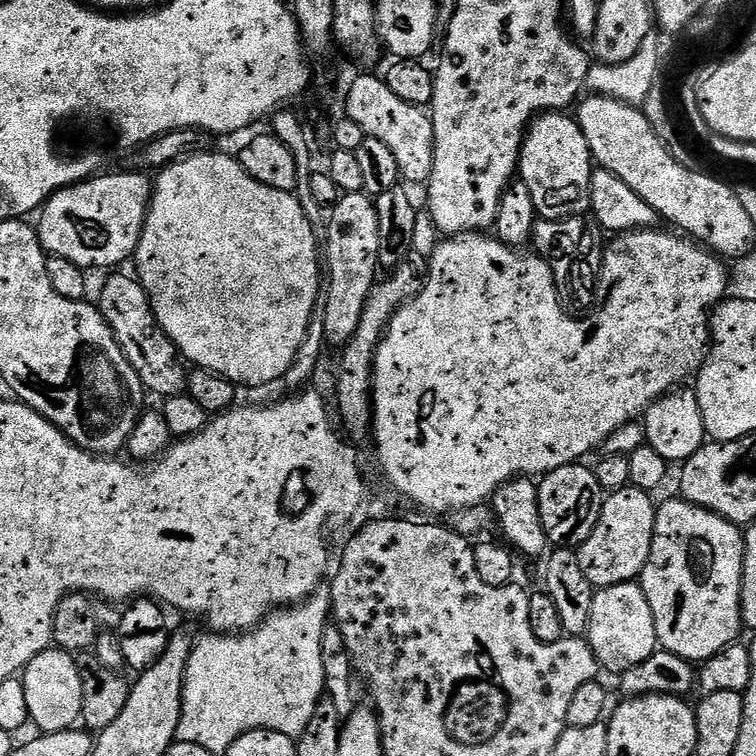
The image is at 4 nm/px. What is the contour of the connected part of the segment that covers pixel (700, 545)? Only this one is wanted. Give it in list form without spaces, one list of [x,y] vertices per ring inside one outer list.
[[[675,498],[662,503],[656,509],[656,521],[654,522],[654,538],[650,546],[650,558],[646,562],[643,572],[638,577],[640,588],[646,594],[646,602],[650,602],[650,610],[654,614],[654,626],[656,627],[656,638],[659,647],[663,651],[674,654],[678,658],[689,662],[703,662],[718,654],[724,648],[737,643],[739,632],[742,632],[742,621],[740,618],[740,591],[742,590],[742,578],[744,577],[744,532],[737,525],[724,520],[718,514],[714,514],[705,508],[699,508],[689,500]]]

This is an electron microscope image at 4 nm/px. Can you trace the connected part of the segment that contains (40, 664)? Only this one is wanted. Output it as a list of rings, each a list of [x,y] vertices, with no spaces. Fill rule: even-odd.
[[[53,646],[47,652],[38,654],[29,662],[22,673],[22,679],[26,686],[26,702],[30,705],[30,721],[37,724],[41,733],[64,732],[67,728],[73,727],[80,720],[82,710],[82,678],[78,674],[73,653],[62,652]]]

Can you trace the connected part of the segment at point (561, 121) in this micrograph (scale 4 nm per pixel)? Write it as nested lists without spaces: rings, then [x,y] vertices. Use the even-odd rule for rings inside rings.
[[[545,112],[533,119],[529,124],[527,133],[524,138],[524,144],[520,147],[520,166],[518,169],[518,179],[522,182],[526,182],[526,190],[530,190],[530,194],[534,198],[534,206],[536,207],[537,217],[546,220],[565,220],[571,216],[584,216],[590,209],[590,178],[594,171],[594,161],[592,158],[592,151],[590,146],[586,142],[584,132],[580,128],[579,123],[575,119],[572,120],[568,117],[568,114],[564,112]]]

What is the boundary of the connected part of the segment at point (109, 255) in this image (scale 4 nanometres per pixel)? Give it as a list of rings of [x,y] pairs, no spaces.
[[[112,172],[109,176],[104,175],[96,174],[81,184],[71,184],[68,188],[58,190],[39,209],[40,245],[48,256],[61,256],[66,258],[66,262],[74,262],[85,270],[112,268],[123,260],[131,261],[135,257],[136,247],[140,244],[140,235],[148,217],[148,204],[152,201],[153,181],[147,180],[140,172]]]

